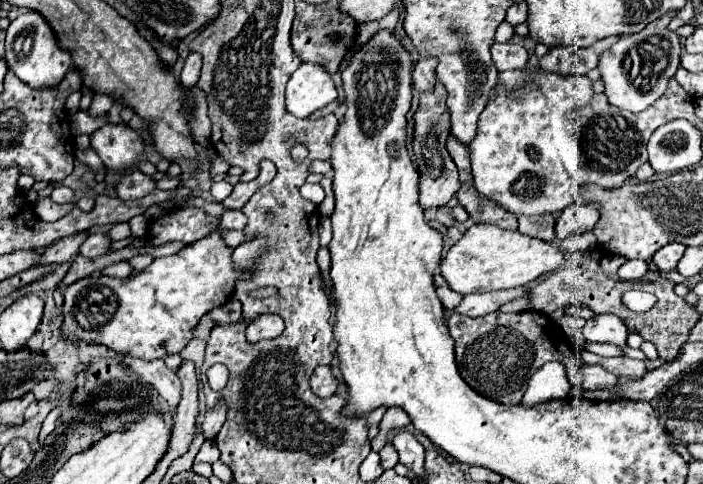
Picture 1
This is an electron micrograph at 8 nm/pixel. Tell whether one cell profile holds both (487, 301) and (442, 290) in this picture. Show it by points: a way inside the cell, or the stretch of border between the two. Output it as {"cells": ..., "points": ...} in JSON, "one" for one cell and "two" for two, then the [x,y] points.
{"cells":"two","points":[[445,311],[452,311],[454,308],[456,308],[456,306],[459,306],[463,297]]}

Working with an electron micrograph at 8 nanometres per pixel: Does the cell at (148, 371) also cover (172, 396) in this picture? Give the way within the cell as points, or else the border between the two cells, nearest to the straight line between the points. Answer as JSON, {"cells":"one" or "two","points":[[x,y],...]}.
{"cells":"one","points":[[158,381]]}

